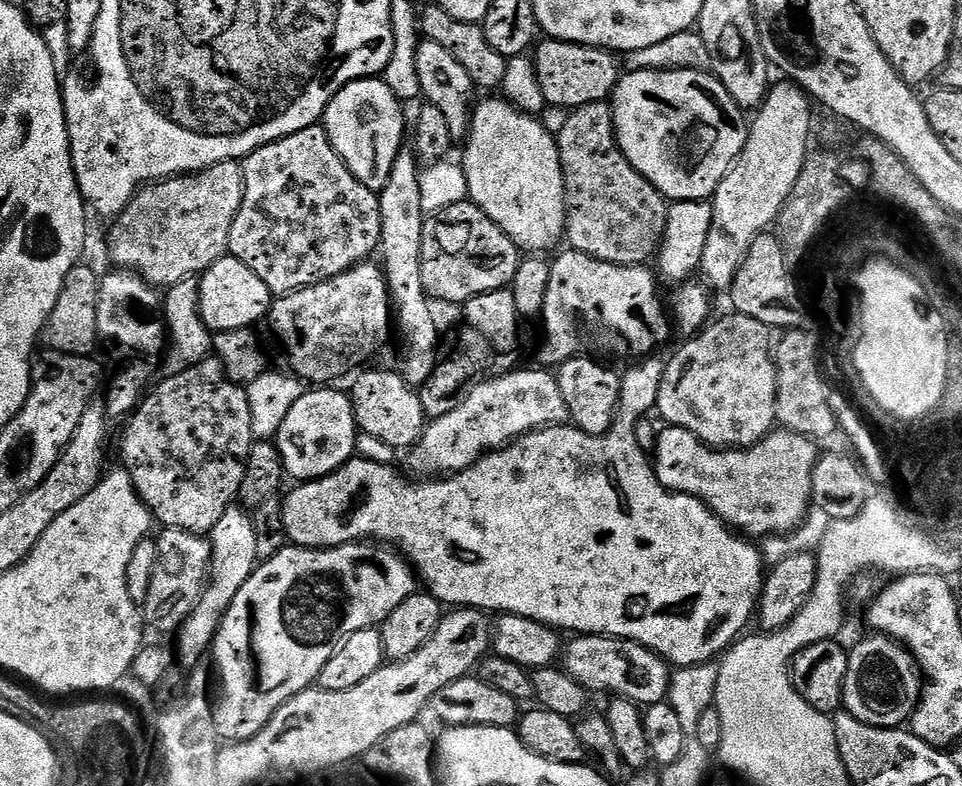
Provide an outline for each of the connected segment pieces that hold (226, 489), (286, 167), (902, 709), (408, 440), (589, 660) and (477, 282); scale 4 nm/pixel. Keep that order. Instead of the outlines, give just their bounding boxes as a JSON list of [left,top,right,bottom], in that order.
[[120,358,254,534],[228,126,382,294],[842,634,922,728],[354,368,426,449],[562,635,672,704],[420,199,522,306]]

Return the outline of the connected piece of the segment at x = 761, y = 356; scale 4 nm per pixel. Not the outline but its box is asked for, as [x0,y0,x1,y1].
[656,315,778,448]

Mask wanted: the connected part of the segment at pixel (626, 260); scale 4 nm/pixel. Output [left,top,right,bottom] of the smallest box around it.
[558,100,669,264]

